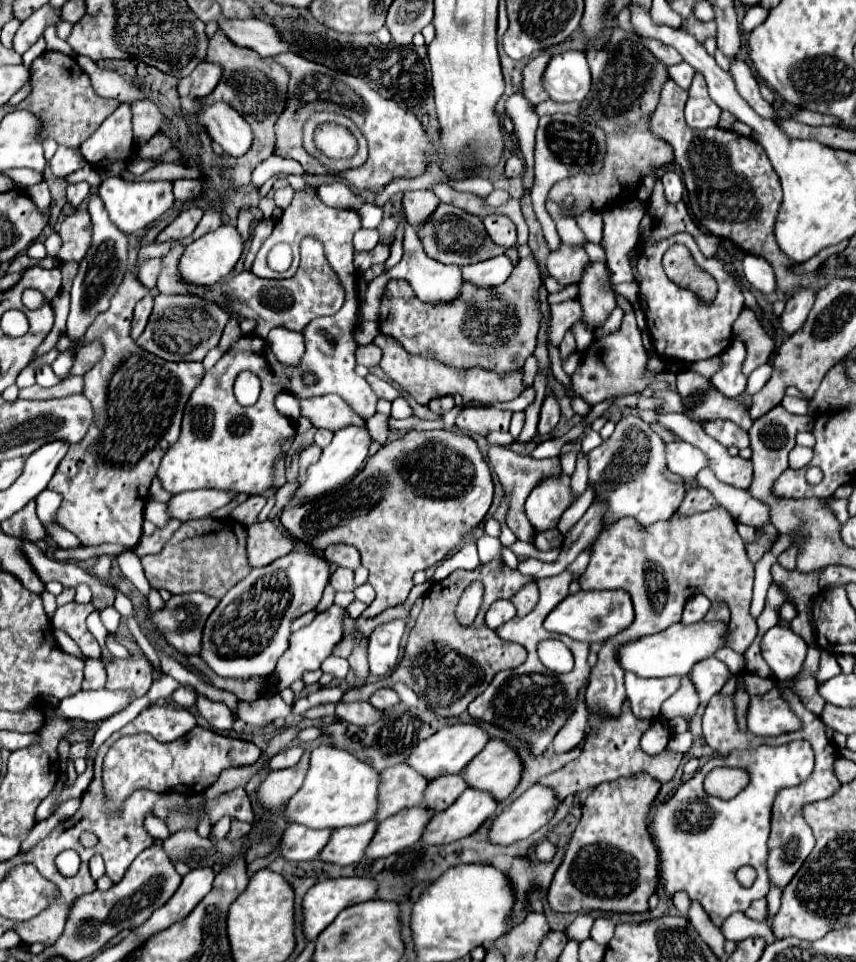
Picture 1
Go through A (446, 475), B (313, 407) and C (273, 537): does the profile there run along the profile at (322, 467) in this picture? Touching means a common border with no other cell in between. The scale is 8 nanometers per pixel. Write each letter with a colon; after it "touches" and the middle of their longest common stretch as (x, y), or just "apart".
A: touches (314, 499)
B: touches (347, 426)
C: apart

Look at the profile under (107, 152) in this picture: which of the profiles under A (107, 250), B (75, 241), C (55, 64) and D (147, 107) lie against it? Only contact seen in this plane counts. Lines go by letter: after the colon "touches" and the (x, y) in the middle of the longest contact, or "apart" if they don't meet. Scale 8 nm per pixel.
A: apart
B: apart
C: touches (100, 124)
D: touches (131, 124)

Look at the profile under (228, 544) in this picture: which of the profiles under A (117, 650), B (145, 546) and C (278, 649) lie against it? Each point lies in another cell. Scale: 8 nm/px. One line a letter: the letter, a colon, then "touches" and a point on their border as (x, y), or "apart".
A: apart
B: touches (164, 545)
C: touches (235, 584)

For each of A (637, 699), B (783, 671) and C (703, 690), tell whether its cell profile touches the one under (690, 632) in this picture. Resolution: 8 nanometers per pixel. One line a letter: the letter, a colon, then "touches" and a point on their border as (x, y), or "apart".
A: touches (651, 677)
B: apart
C: touches (697, 661)

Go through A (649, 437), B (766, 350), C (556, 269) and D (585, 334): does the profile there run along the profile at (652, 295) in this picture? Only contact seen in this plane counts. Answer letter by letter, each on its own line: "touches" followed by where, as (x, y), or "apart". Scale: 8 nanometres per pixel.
A: apart
B: touches (734, 321)
C: apart
D: apart

